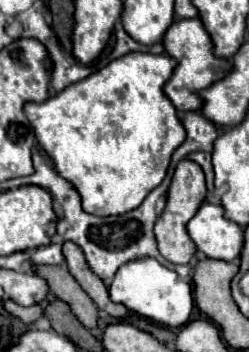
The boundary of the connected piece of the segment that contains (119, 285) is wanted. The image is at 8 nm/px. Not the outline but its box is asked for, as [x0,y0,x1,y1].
[110,258,192,328]

